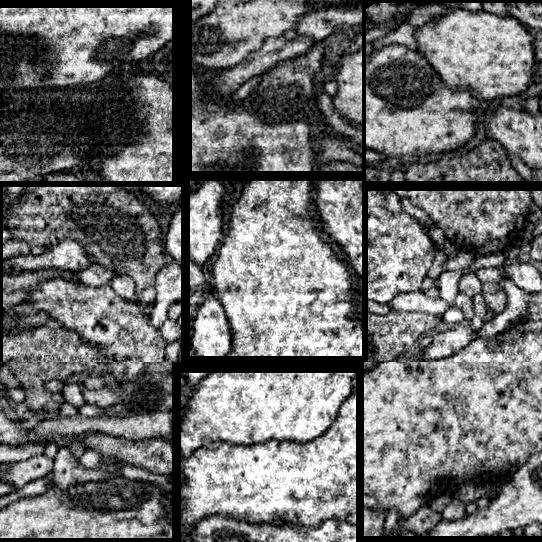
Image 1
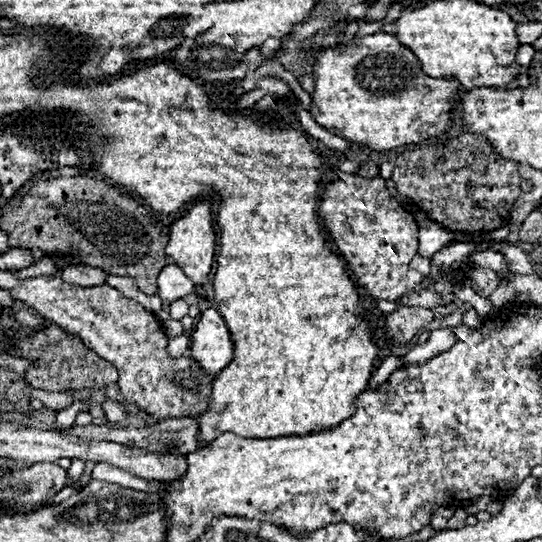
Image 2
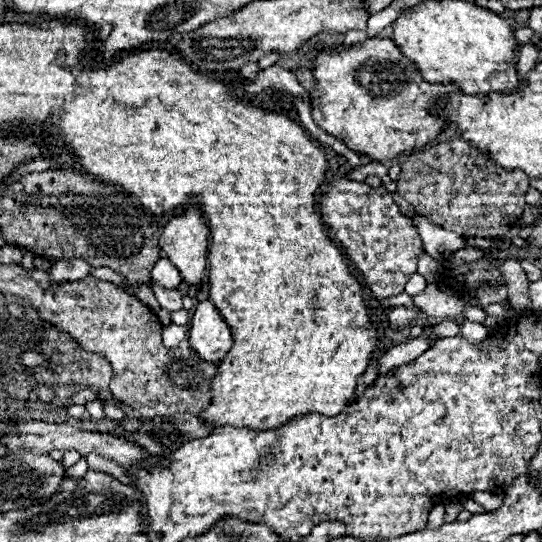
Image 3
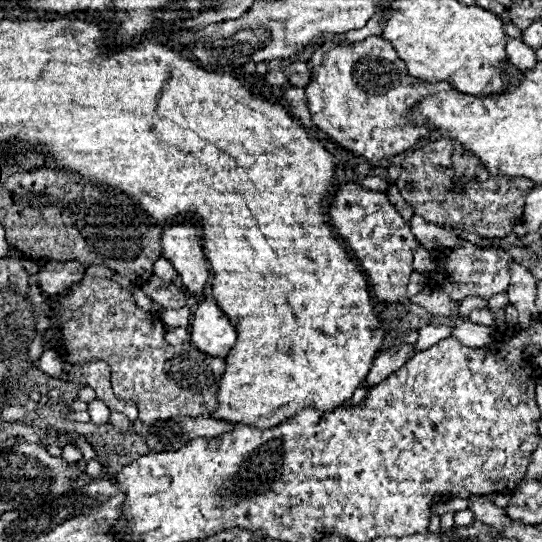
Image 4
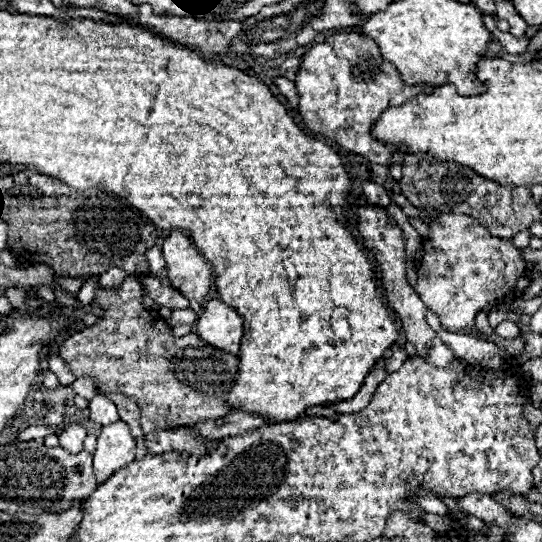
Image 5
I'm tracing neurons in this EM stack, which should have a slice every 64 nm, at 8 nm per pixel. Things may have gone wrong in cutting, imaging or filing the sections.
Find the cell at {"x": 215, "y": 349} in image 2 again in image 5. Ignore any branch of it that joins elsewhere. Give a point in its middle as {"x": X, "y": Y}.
{"x": 219, "y": 326}

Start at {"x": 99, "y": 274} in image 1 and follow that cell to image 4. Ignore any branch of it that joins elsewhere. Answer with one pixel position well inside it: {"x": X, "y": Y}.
{"x": 53, "y": 278}

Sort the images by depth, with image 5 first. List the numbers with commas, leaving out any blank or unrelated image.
5, 4, 3, 2, 1

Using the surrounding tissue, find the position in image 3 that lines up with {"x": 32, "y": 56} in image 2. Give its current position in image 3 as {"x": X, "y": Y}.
{"x": 26, "y": 50}

